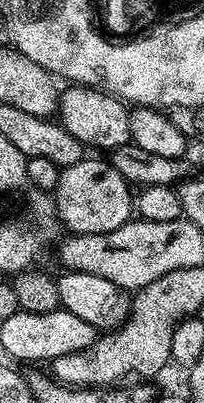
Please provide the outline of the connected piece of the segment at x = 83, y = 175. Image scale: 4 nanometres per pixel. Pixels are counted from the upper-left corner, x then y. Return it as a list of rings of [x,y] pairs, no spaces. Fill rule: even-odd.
[[[86,156],[79,164],[62,169],[59,184],[52,190],[53,203],[57,205],[60,225],[69,229],[70,235],[111,232],[130,221],[135,214],[135,194],[131,183],[113,166],[112,161],[101,156]]]

